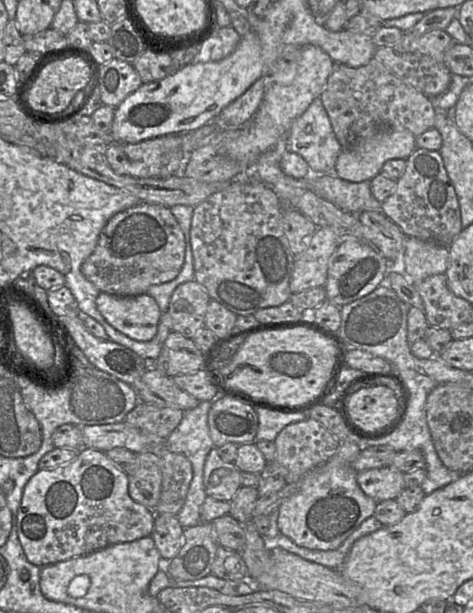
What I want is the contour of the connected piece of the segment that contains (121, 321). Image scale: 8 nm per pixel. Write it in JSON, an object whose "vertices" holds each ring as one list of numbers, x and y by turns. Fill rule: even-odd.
{"vertices":[[100,292,96,307,112,327,133,340,147,342,157,333,161,311,146,293,116,296]]}

